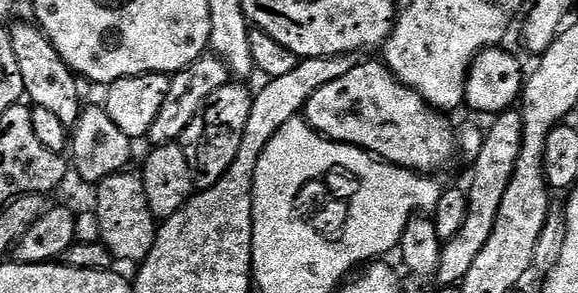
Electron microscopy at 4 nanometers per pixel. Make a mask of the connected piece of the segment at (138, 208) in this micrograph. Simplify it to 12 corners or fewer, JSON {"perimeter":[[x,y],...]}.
{"perimeter":[[122,171],[96,186],[101,244],[140,263],[157,238],[143,183]]}

